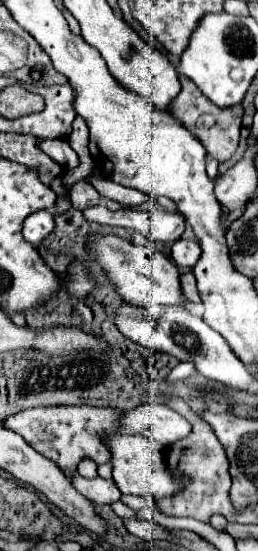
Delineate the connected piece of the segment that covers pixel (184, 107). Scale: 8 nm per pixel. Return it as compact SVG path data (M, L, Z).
M180 78L182 82L182 92L174 98L170 112L182 120L182 124L186 126L186 130L190 130L206 148L206 152L210 156L214 156L214 160L218 164L228 162L234 152L238 150L238 142L240 142L240 124L242 124L242 106L230 106L226 110L222 110L220 106L214 106L214 102L210 102L200 90L198 86L194 86L194 82L190 82L190 78Z

